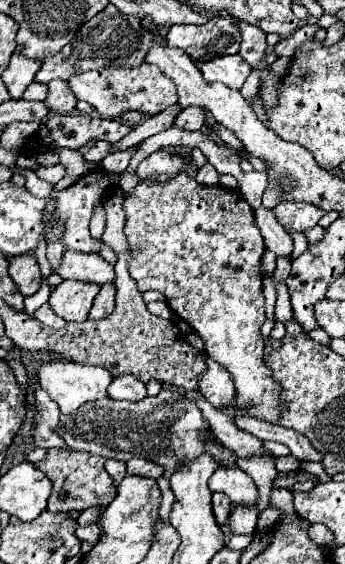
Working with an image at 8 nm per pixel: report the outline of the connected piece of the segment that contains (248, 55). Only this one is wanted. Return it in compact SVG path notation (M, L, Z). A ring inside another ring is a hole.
M237 21L241 27L241 35L243 35L243 43L241 43L241 51L239 55L253 67L261 65L261 59L267 55L267 43L265 43L265 33L259 27L253 27L249 23Z

